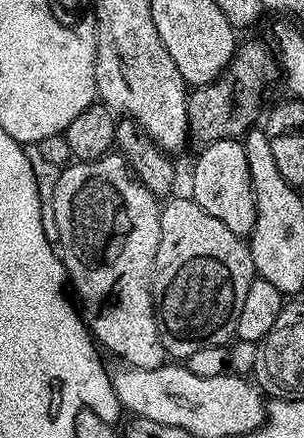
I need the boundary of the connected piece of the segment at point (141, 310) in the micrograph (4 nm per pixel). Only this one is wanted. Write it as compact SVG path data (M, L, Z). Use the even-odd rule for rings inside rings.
M109 152L93 162L73 161L64 166L54 184L50 202L50 222L56 225L54 238L58 243L58 253L64 259L68 282L71 289L72 286L76 289L79 309L93 339L105 351L108 349L117 354L124 361L121 363L137 370L165 365L166 351L160 339L160 324L156 321L156 304L152 300L152 269L160 239L161 203L157 195L137 180L123 154Z

